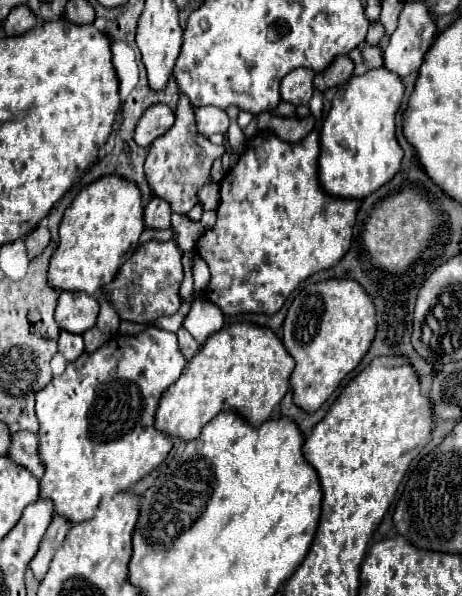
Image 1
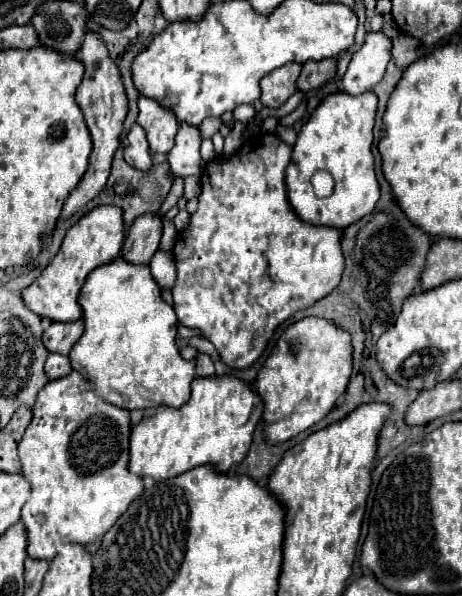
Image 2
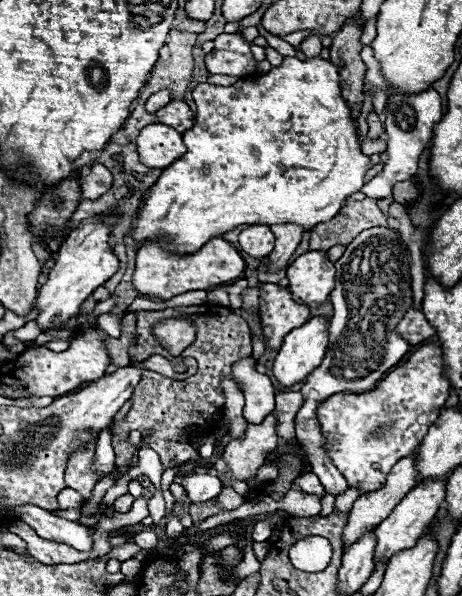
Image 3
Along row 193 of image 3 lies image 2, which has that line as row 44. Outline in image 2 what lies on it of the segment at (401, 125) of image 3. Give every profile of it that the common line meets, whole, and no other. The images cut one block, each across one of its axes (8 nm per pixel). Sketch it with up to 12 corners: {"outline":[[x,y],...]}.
{"outline":[[368,32],[352,54],[342,90],[372,90],[392,60],[392,42]]}

